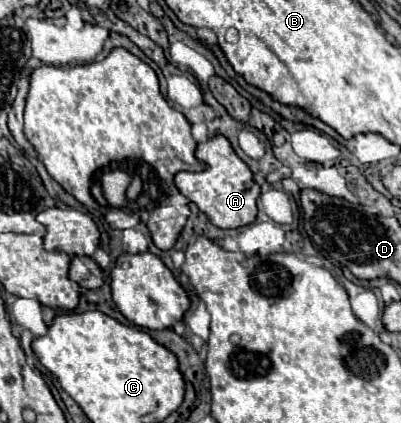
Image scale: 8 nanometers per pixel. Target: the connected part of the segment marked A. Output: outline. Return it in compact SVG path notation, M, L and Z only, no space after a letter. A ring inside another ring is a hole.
M222 135L208 139L196 147L196 157L204 161L206 169L200 173L176 173L174 183L184 197L198 205L198 209L220 229L236 229L256 219L256 199L260 187L252 179L248 165L234 153L230 141Z

